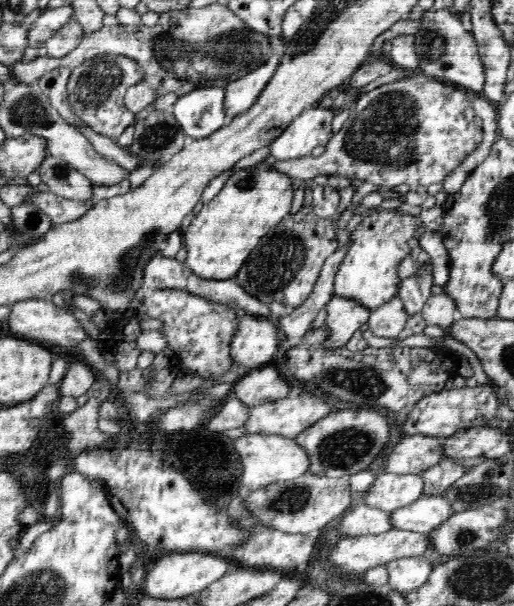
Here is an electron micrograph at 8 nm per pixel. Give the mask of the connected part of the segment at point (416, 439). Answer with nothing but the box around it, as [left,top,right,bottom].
[385,434,443,475]

